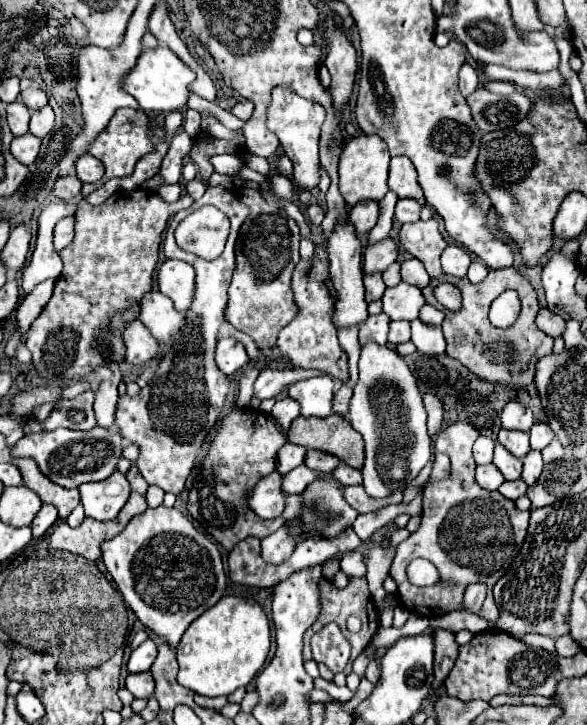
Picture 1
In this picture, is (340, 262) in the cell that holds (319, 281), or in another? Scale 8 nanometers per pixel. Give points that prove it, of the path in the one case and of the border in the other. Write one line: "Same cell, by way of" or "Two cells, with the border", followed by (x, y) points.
Two cells, with the border (329, 262), (330, 280), (332, 283), (332, 288), (334, 288), (334, 290), (336, 291), (336, 301), (334, 304), (332, 322), (333, 325), (338, 329)

